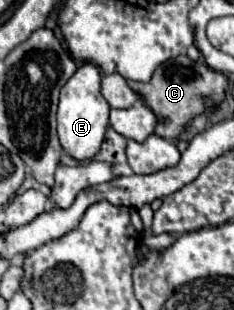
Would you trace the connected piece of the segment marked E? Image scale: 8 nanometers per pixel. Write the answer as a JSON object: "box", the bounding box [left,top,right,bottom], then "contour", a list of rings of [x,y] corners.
{"box":[58,61,110,161],"contour":[[[84,61],[76,73],[66,81],[66,85],[60,91],[60,103],[58,103],[58,137],[62,147],[78,161],[92,159],[104,141],[104,133],[108,129],[108,111],[110,105],[100,93],[100,69],[94,63]]]}

